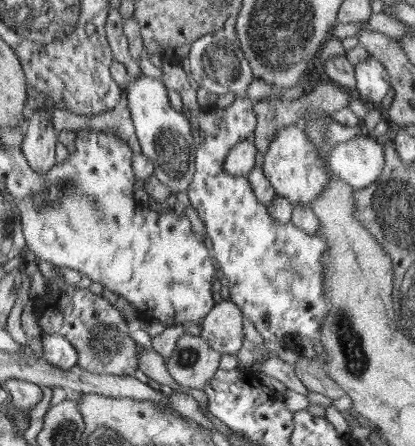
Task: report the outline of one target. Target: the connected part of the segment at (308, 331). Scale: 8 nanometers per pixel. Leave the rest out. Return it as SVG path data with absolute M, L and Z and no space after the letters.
M238 95L228 108L215 106L211 109L200 109L200 113L190 112L182 107L182 115L186 115L197 140L197 173L188 189L189 201L198 212L206 227L208 237L212 241L214 259L224 276L228 277L229 287L224 290L225 296L237 304L244 312L244 317L253 321L256 331L262 334L264 340L276 341L285 346L285 337L305 337L313 341L317 359L326 369L327 354L321 340L321 327L326 314L329 313L329 303L325 294L325 271L322 259L328 251L327 241L318 234L310 234L291 222L282 223L270 214L270 209L256 197L248 181L226 173L223 161L230 149L246 138L252 138L258 125L252 103Z

